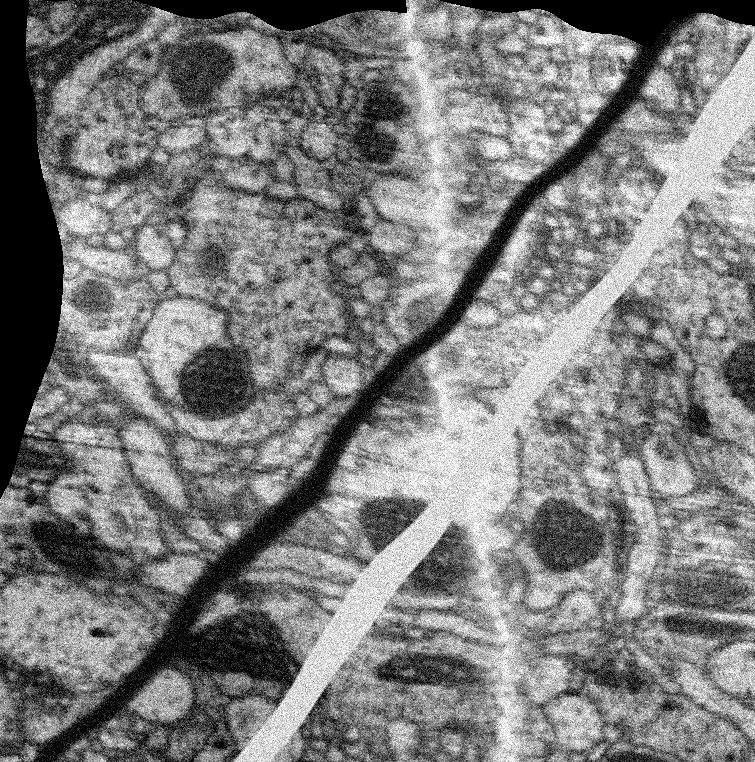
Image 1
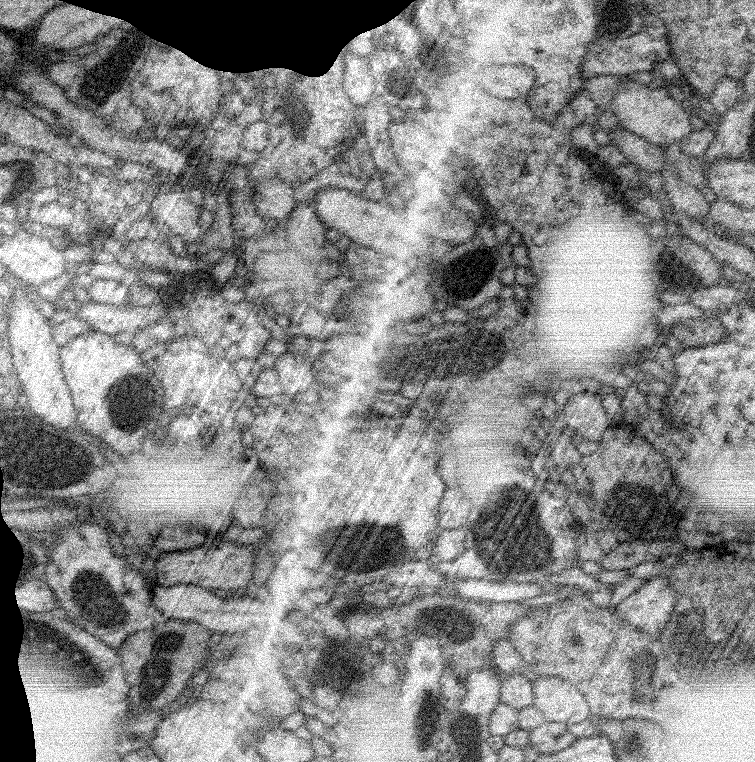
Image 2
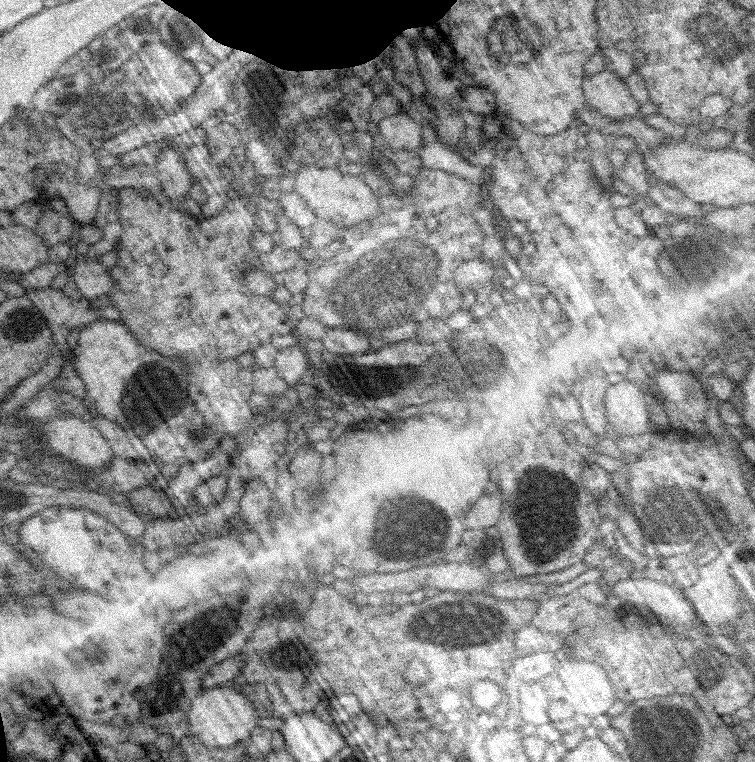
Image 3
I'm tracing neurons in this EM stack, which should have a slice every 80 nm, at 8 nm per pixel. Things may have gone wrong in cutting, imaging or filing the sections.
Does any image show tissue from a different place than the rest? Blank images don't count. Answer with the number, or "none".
none

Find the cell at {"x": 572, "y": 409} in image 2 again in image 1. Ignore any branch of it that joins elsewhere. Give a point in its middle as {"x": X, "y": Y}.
{"x": 670, "y": 472}

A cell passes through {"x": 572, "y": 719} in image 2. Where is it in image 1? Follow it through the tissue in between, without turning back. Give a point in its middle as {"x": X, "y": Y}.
{"x": 579, "y": 727}

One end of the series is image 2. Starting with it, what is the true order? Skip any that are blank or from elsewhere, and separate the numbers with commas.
2, 3, 1

